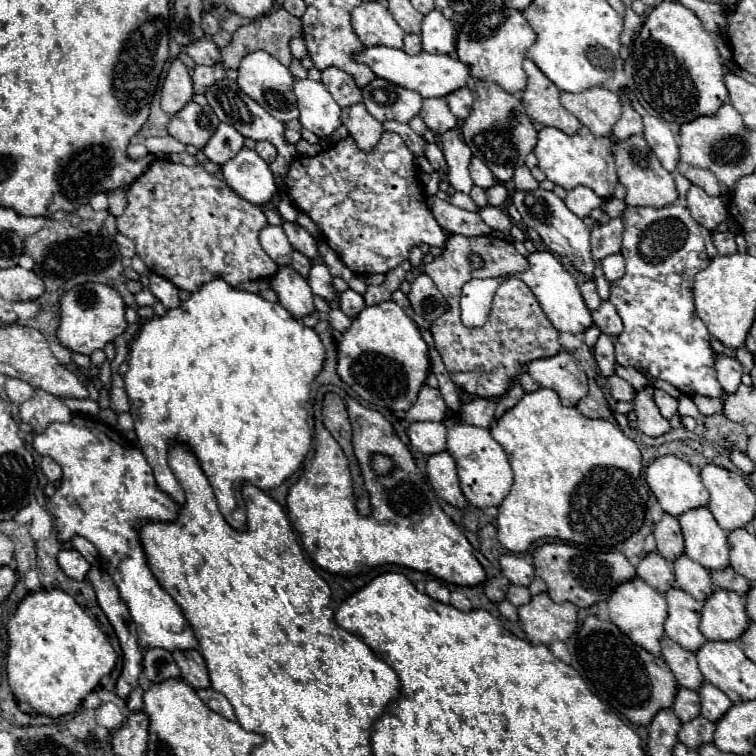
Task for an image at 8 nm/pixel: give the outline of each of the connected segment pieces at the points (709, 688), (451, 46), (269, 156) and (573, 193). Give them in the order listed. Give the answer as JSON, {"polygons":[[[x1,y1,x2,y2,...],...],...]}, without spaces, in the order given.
{"polygons":[[[703,683,703,687,699,689,699,697,701,697,701,715,713,723,719,721,733,705,731,699,711,683]],[[439,9,431,11,423,19,423,51,427,53,453,53,455,51,455,29]],[[259,141,257,147,255,147,255,151,259,153,259,157,261,157,265,163,273,163,273,161,275,161,277,151,275,151,275,147,273,147,271,143,267,143,267,141]],[[575,187,567,193,567,199,565,199,565,205,579,217,587,217,593,209,601,207,603,199,599,195,595,195,589,187]]]}

